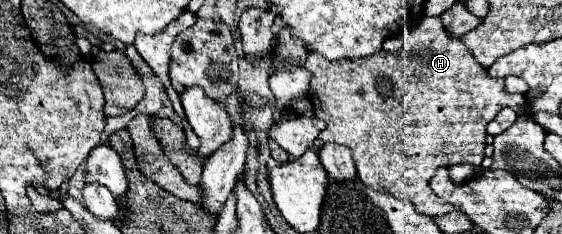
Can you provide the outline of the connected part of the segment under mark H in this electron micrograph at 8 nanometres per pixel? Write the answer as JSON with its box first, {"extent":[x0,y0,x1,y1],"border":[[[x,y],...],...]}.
{"extent":[305,18,526,216],"border":[[[423,18],[419,26],[415,26],[409,34],[405,34],[403,38],[403,50],[399,54],[389,54],[389,52],[377,52],[375,56],[369,56],[369,58],[363,58],[363,60],[339,60],[339,62],[329,62],[325,60],[323,56],[319,56],[317,52],[311,52],[309,58],[305,60],[305,68],[309,72],[313,72],[313,78],[311,78],[311,88],[313,88],[313,94],[311,94],[311,102],[315,106],[315,116],[325,120],[327,122],[327,128],[319,134],[323,138],[323,142],[335,142],[335,144],[343,144],[347,148],[351,148],[353,152],[353,160],[355,160],[355,166],[357,166],[357,174],[361,178],[361,182],[365,186],[371,186],[371,188],[385,188],[387,192],[391,192],[395,198],[407,198],[413,202],[413,206],[421,212],[421,214],[427,214],[427,216],[437,216],[437,214],[447,214],[447,212],[453,212],[455,208],[449,206],[447,202],[443,202],[441,198],[437,198],[433,194],[433,190],[429,188],[429,180],[431,176],[435,174],[437,168],[441,166],[455,166],[455,164],[463,164],[463,162],[469,162],[473,166],[479,166],[481,160],[483,160],[483,148],[485,148],[485,128],[487,124],[495,118],[495,114],[501,110],[501,108],[509,107],[517,113],[518,116],[526,114],[525,111],[525,96],[523,94],[509,94],[505,90],[505,84],[503,84],[503,78],[491,78],[487,76],[487,72],[481,68],[481,64],[473,58],[473,54],[463,46],[463,42],[459,38],[451,38],[443,24],[441,24],[441,18]]]}

